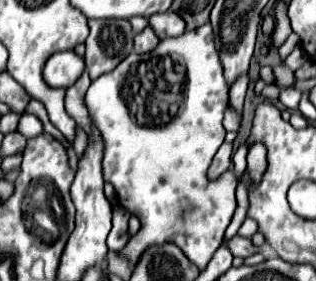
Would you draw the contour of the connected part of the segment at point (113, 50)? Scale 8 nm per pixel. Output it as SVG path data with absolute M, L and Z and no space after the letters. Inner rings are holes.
M89 20L91 34L85 40L85 64L91 80L113 70L133 50L129 20Z

